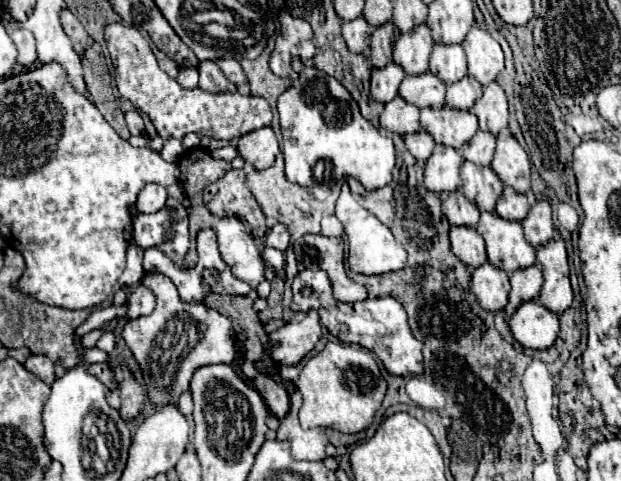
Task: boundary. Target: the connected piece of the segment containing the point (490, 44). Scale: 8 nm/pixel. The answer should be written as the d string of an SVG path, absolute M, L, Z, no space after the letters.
M472 27L462 43L468 57L468 73L486 87L504 69L504 53L500 43L484 29Z

